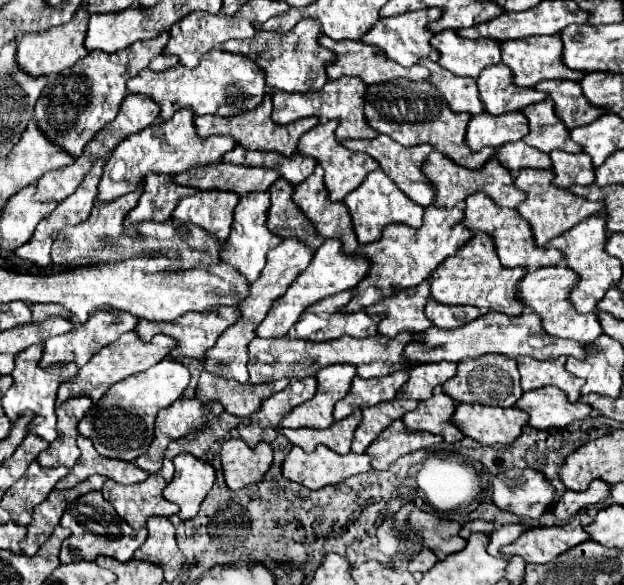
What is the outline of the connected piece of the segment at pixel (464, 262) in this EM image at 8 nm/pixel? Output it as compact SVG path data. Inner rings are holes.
M475 233L467 247L455 255L455 259L447 259L439 271L431 277L431 295L439 303L447 305L475 305L479 309L487 311L499 311L505 315L521 315L525 311L525 305L519 301L517 283L525 277L527 269L505 269L499 263L495 243L491 235L487 233Z

